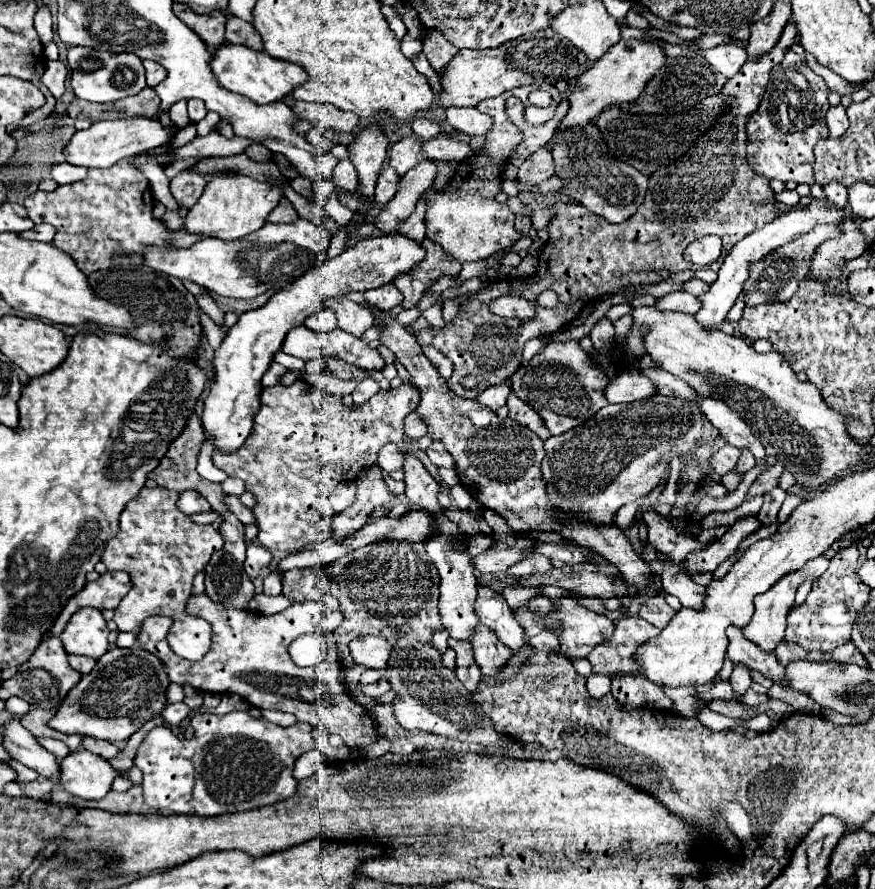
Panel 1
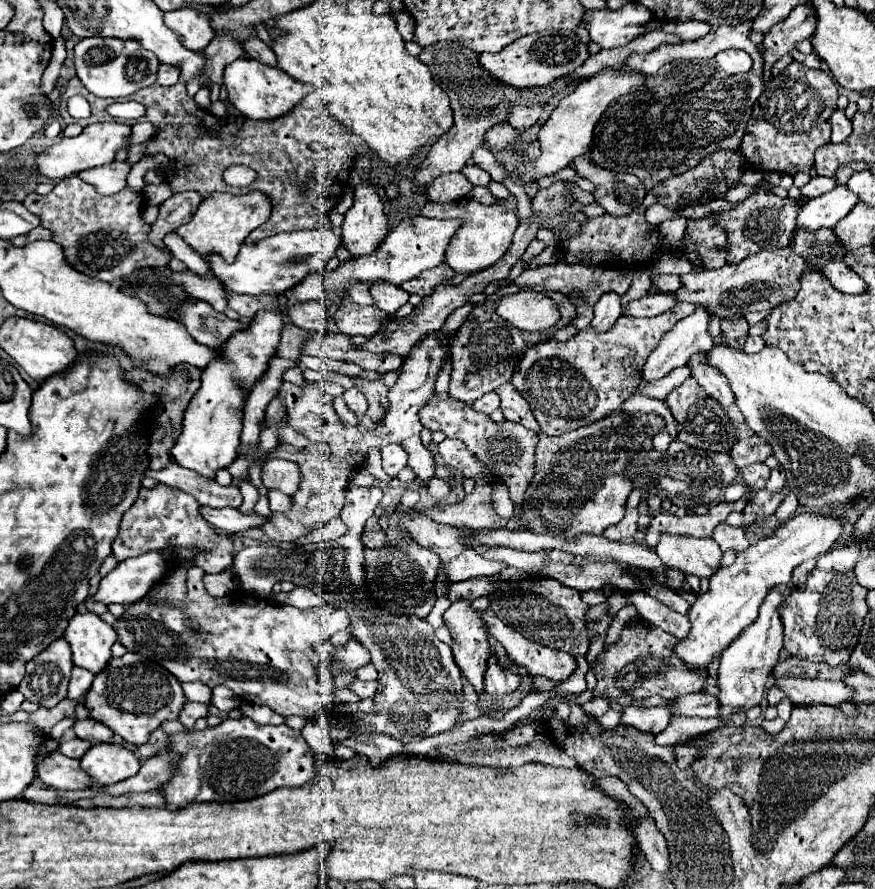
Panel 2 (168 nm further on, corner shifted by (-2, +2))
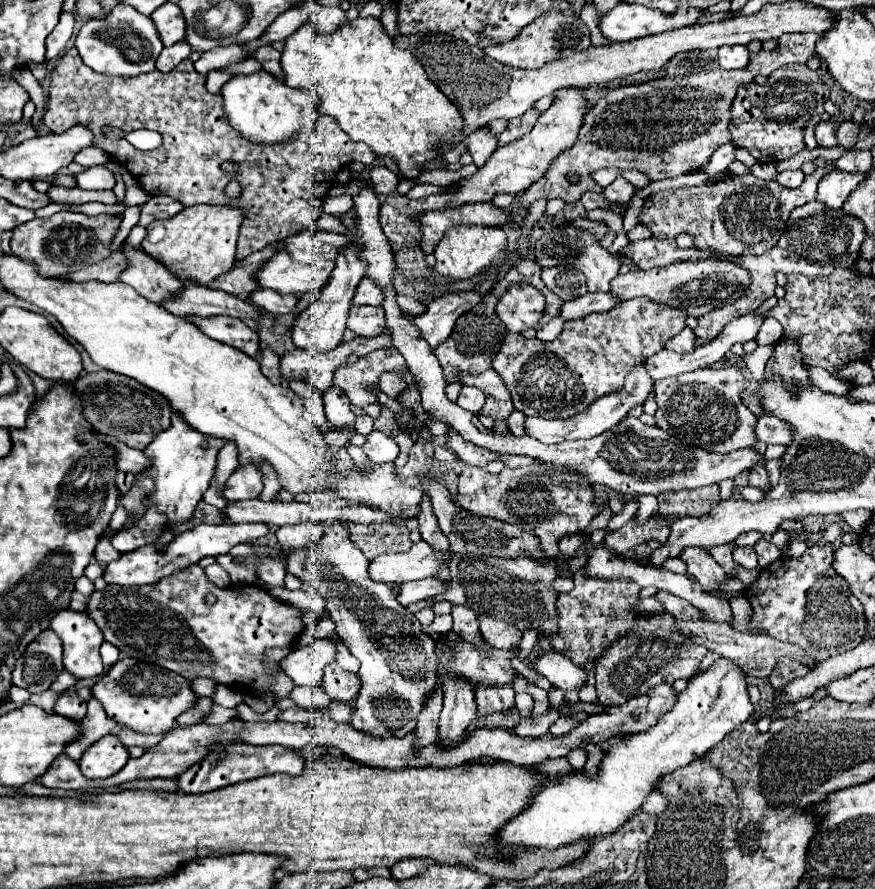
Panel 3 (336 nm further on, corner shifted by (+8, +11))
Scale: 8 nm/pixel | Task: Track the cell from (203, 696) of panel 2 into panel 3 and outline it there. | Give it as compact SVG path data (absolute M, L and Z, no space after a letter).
M199 678L199 680L193 682L193 690L195 690L199 696L213 696L213 694L215 694L215 686L217 686L217 680Z

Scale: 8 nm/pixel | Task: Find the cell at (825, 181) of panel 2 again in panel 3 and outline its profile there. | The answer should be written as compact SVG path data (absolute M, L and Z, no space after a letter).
M785 170L777 174L777 182L781 182L785 188L797 188L803 182L803 172L801 170Z

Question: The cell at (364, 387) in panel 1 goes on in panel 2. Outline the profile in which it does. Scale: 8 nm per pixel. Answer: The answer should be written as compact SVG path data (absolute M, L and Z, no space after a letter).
M347 389L343 393L343 399L347 403L347 407L355 413L365 413L367 411L367 401L365 401L365 395L359 391L359 389Z

